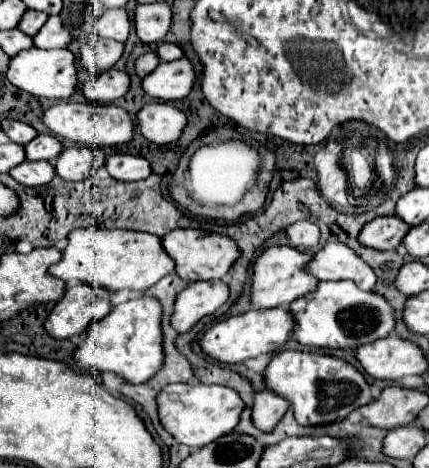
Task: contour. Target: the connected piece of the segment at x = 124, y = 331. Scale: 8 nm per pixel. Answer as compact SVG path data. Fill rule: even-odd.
M135 298L113 308L105 318L95 320L87 328L87 338L75 348L73 360L83 374L113 372L129 384L147 382L161 368L161 304L155 298Z

